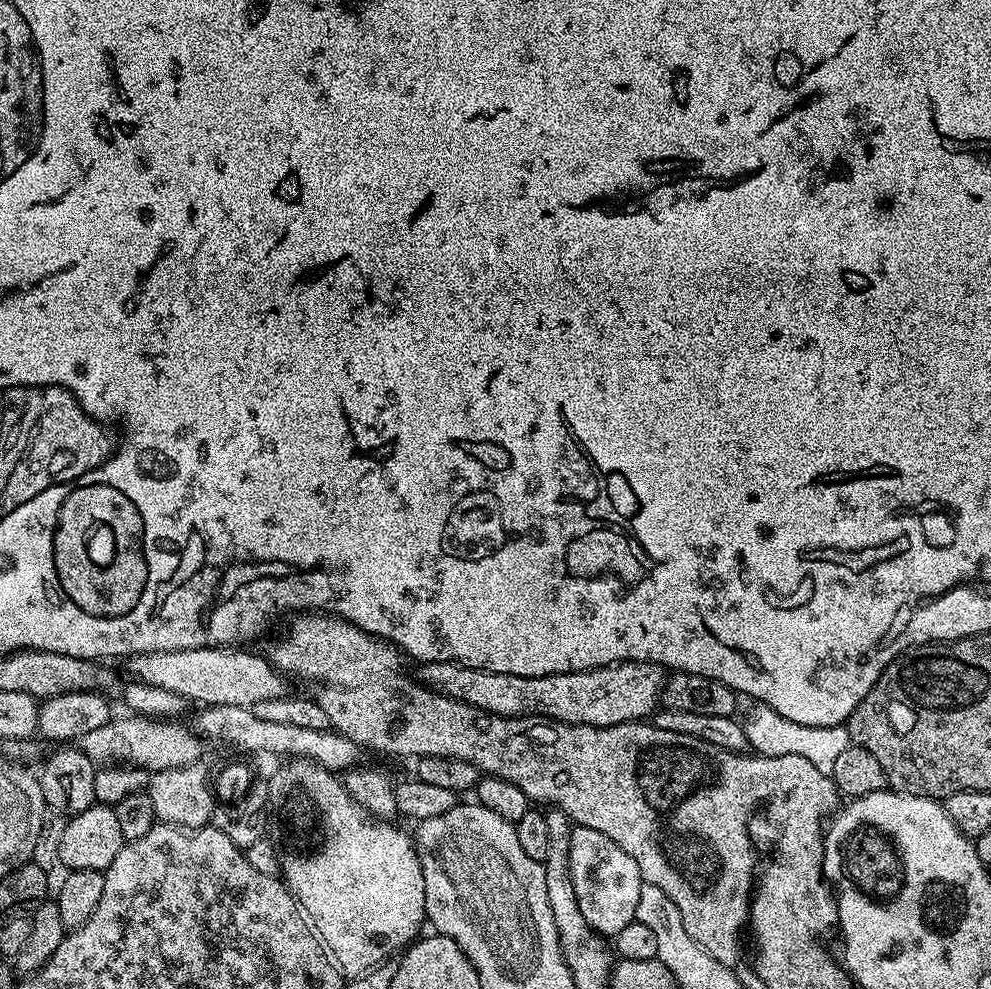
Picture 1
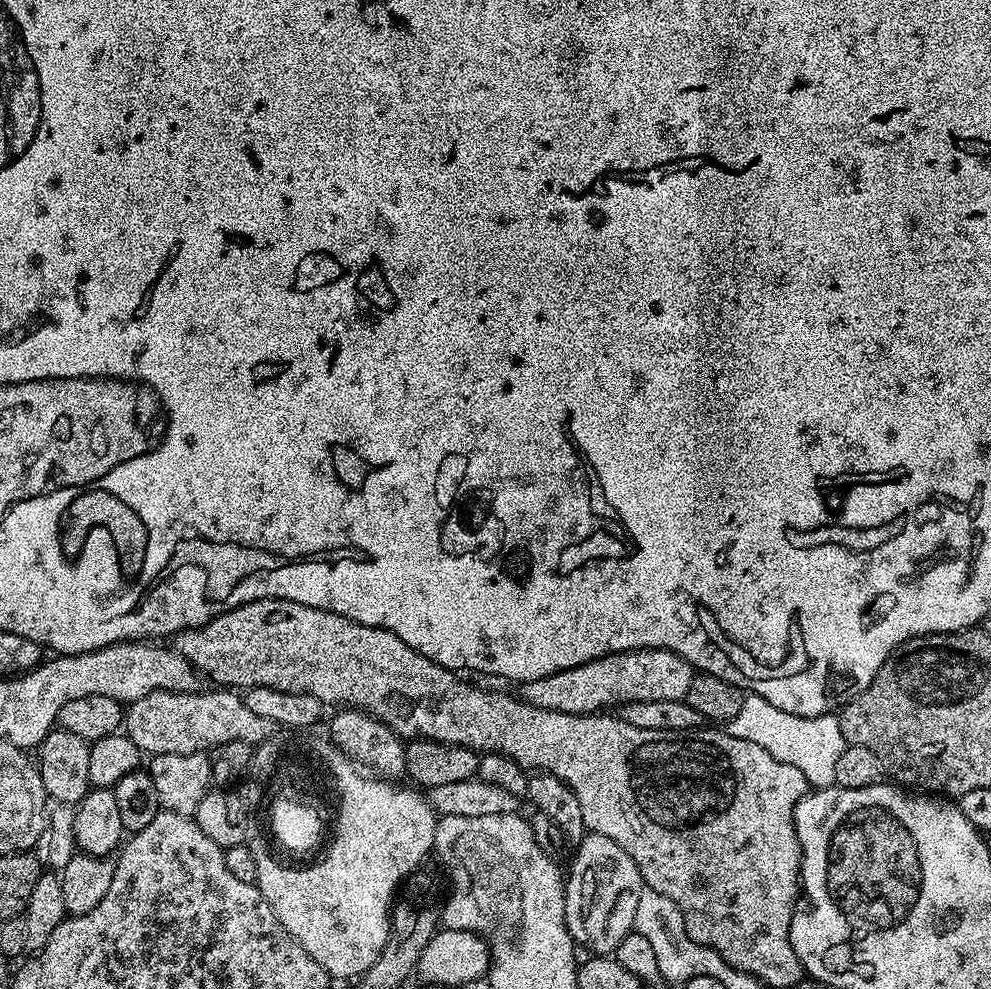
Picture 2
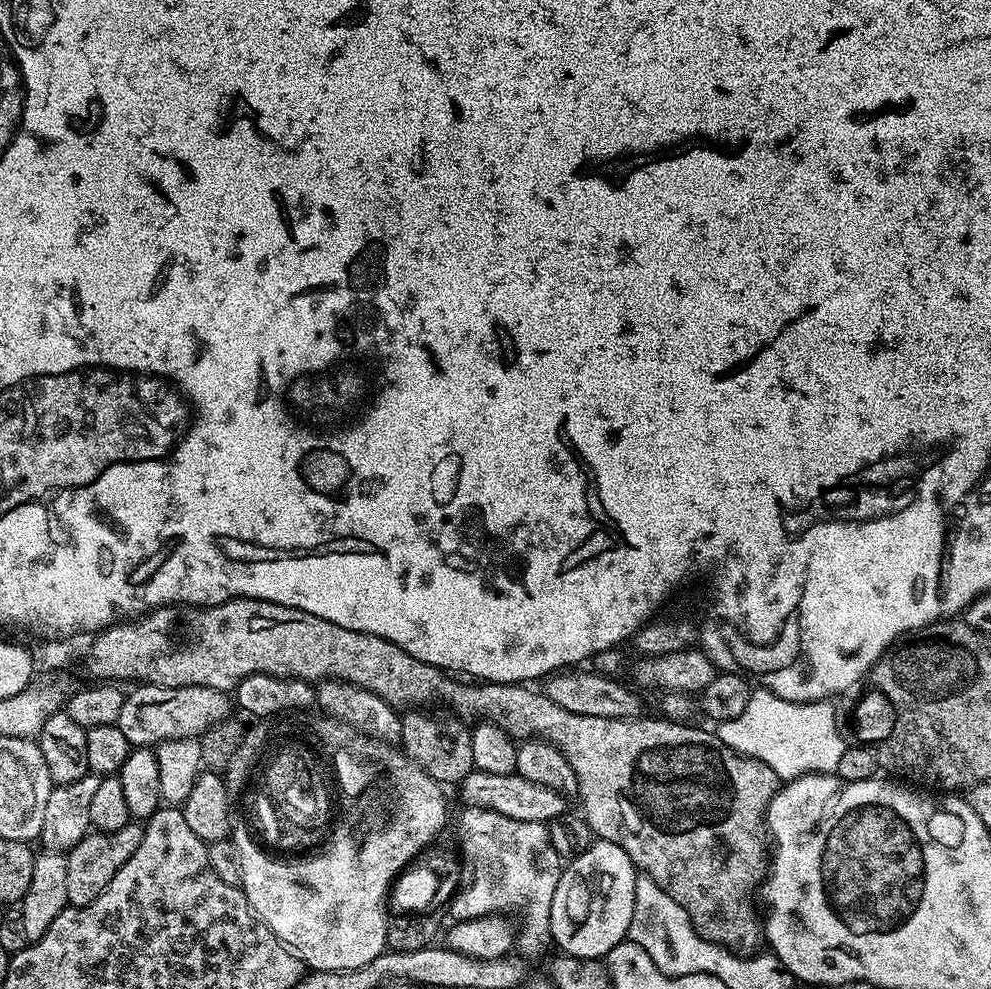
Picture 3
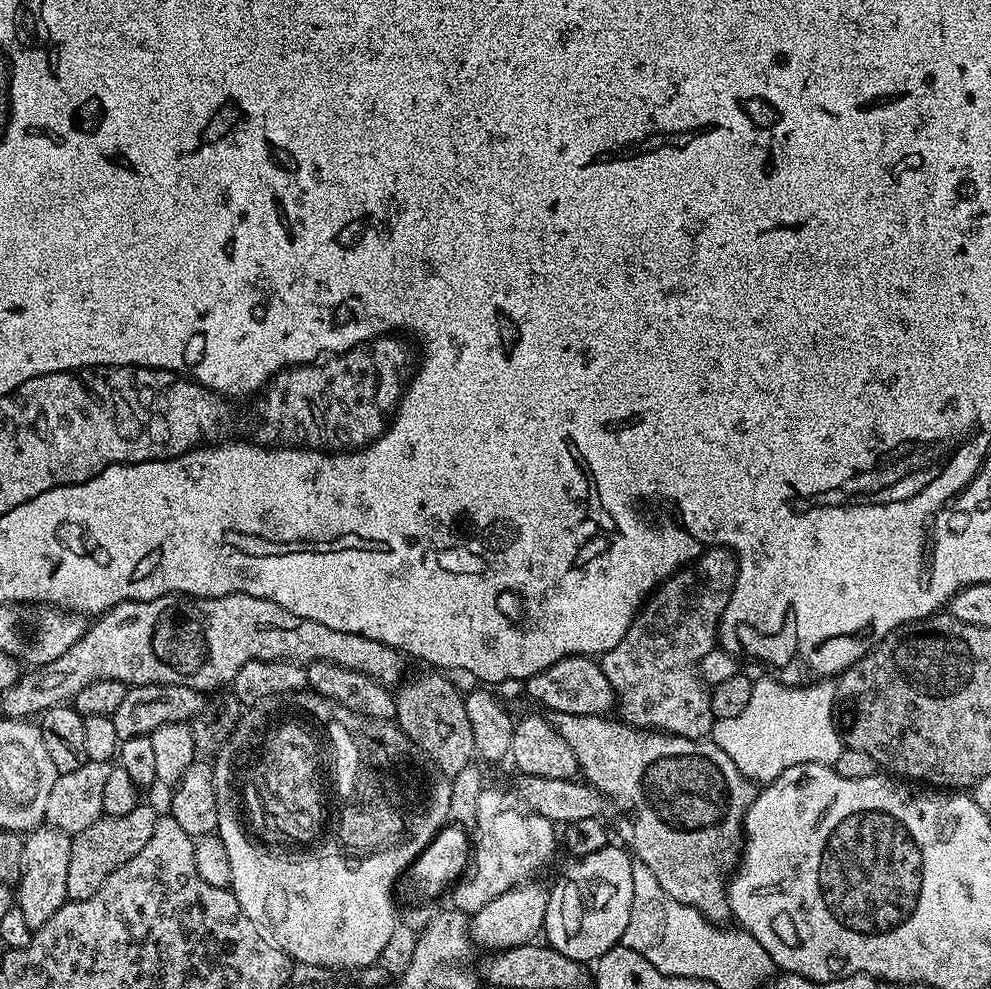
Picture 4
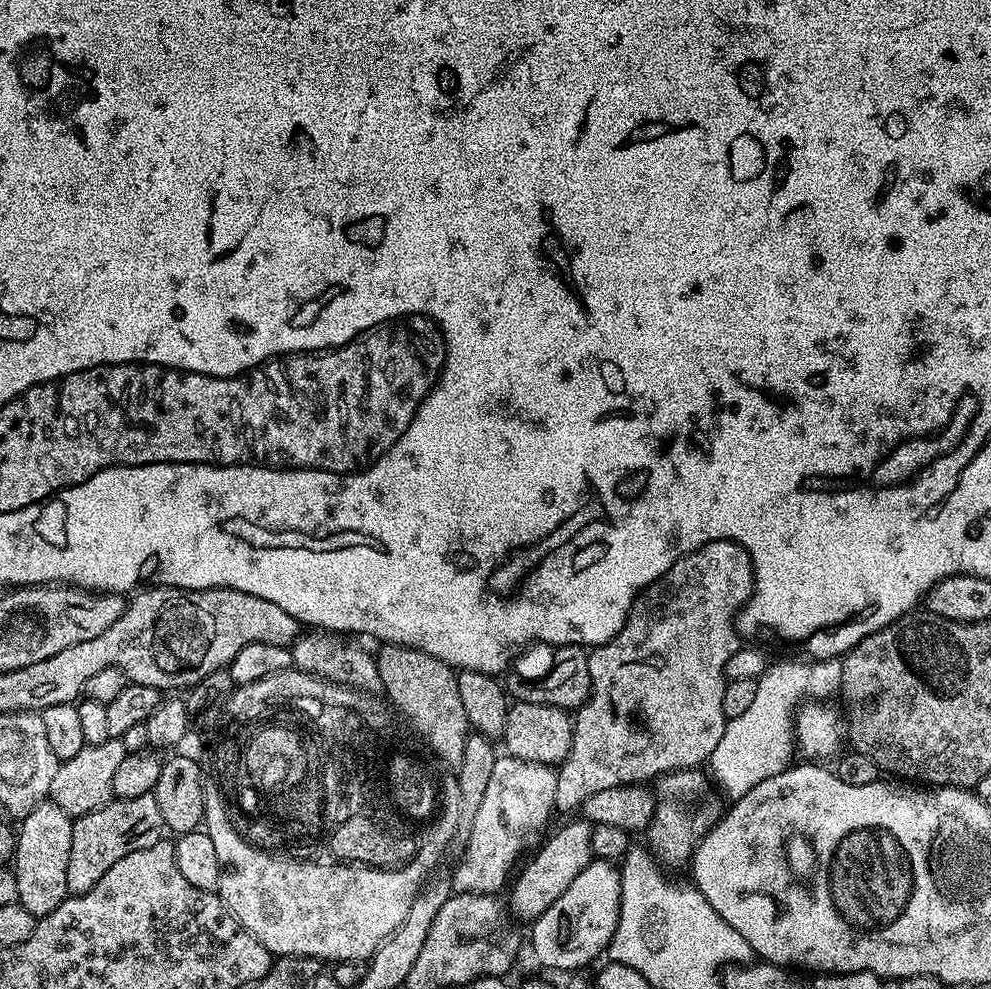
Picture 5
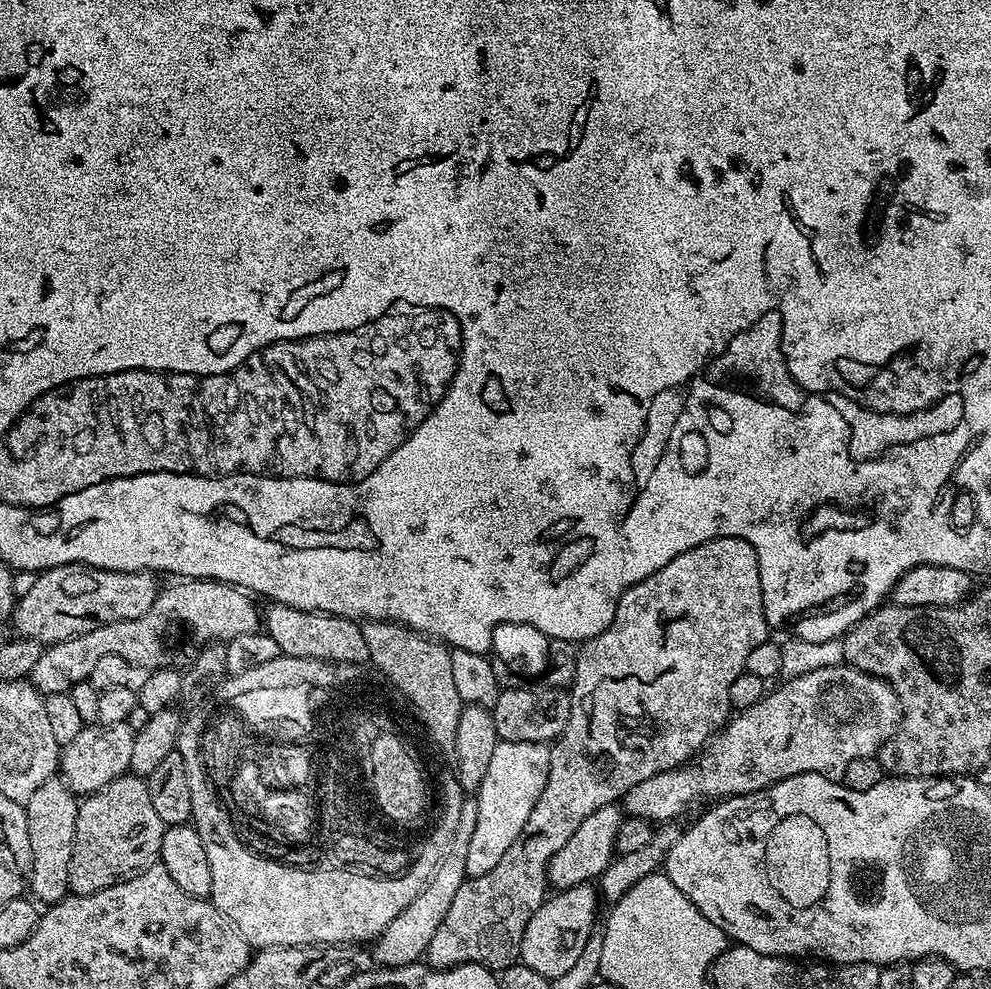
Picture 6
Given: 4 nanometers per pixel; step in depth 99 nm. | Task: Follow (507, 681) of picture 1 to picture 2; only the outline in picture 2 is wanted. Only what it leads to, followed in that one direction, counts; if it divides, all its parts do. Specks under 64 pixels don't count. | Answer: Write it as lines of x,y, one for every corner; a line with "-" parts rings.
634,648
630,652
611,652
609,656
599,656
597,660
555,672
546,678
523,681
518,695
530,706
538,706
542,710
591,716
630,702
683,700
688,695
693,675
692,664
670,650

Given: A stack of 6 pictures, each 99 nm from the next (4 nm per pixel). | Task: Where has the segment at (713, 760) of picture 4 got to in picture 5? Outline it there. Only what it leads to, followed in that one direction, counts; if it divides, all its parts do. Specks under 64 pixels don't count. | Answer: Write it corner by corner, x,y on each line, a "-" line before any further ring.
681,768
678,772
666,772
655,781
656,809
646,829
646,844
665,869
680,868
683,864
685,867
696,845
721,818
721,797
714,791
709,777
702,773
700,768

